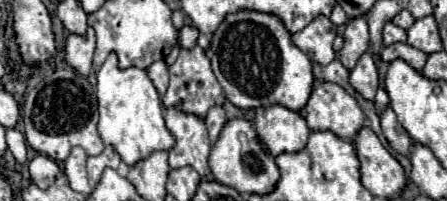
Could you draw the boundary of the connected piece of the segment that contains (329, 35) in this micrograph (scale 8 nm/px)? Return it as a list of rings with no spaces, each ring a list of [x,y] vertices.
[[[317,17],[303,31],[293,33],[293,43],[315,63],[329,65],[335,59],[333,39],[337,35],[337,27],[327,17]]]

